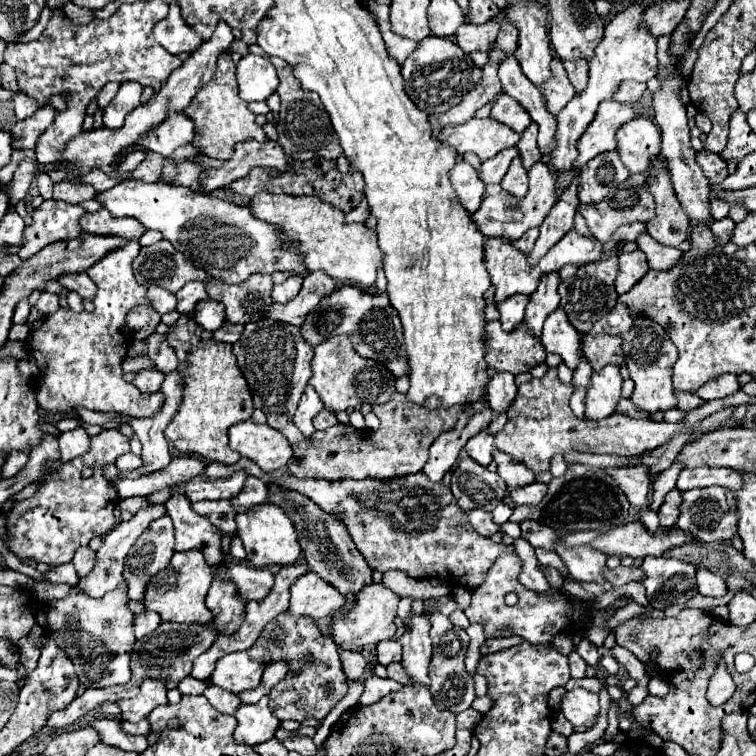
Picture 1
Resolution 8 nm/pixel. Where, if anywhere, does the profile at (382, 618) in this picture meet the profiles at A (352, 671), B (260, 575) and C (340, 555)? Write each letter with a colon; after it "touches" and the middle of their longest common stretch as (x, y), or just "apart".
A: touches (348, 647)
B: apart
C: touches (363, 587)

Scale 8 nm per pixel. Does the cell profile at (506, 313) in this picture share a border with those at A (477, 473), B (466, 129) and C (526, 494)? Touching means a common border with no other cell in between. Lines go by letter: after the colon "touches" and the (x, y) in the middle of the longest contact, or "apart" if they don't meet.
A: apart
B: apart
C: apart

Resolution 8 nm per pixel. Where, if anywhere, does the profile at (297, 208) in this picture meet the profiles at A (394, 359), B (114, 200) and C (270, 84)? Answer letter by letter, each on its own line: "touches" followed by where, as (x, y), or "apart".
A: touches (351, 284)
B: touches (265, 221)
C: apart

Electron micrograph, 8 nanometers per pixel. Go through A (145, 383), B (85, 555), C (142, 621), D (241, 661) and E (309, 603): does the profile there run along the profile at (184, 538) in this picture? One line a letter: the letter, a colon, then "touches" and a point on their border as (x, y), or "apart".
A: apart
B: apart
C: apart
D: apart
E: apart

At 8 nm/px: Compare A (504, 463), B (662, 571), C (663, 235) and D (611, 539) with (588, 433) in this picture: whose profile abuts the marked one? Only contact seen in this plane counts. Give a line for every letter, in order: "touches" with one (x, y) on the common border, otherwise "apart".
A: touches (517, 460)
B: apart
C: apart
D: apart

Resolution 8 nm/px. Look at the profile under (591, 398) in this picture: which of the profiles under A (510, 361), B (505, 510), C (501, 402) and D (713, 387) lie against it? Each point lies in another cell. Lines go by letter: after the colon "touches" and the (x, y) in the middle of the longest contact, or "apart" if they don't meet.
A: apart
B: apart
C: apart
D: apart

